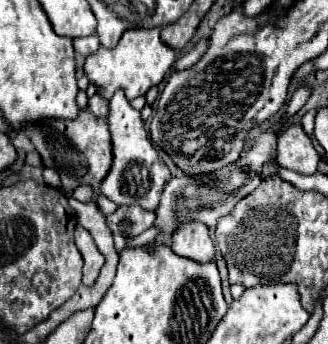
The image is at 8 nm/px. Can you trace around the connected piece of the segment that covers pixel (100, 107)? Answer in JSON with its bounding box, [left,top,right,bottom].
[88,95,108,117]

